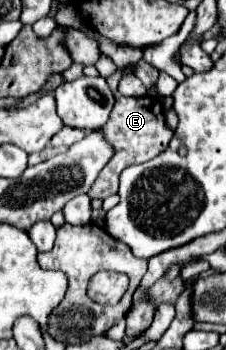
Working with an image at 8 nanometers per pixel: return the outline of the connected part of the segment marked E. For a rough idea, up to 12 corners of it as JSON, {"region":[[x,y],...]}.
{"region":[[117,97],[101,129],[115,155],[89,197],[117,193],[121,171],[173,135],[161,101]]}

